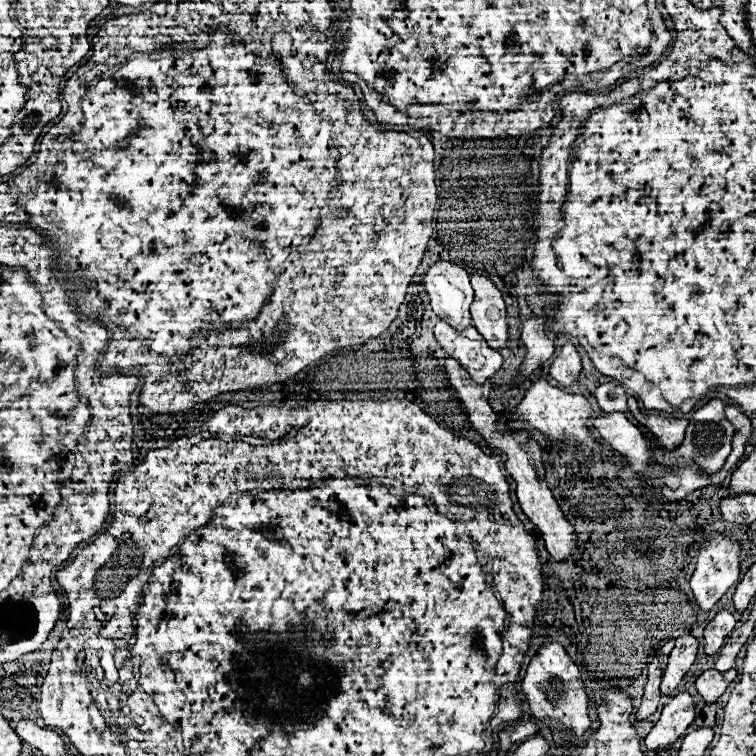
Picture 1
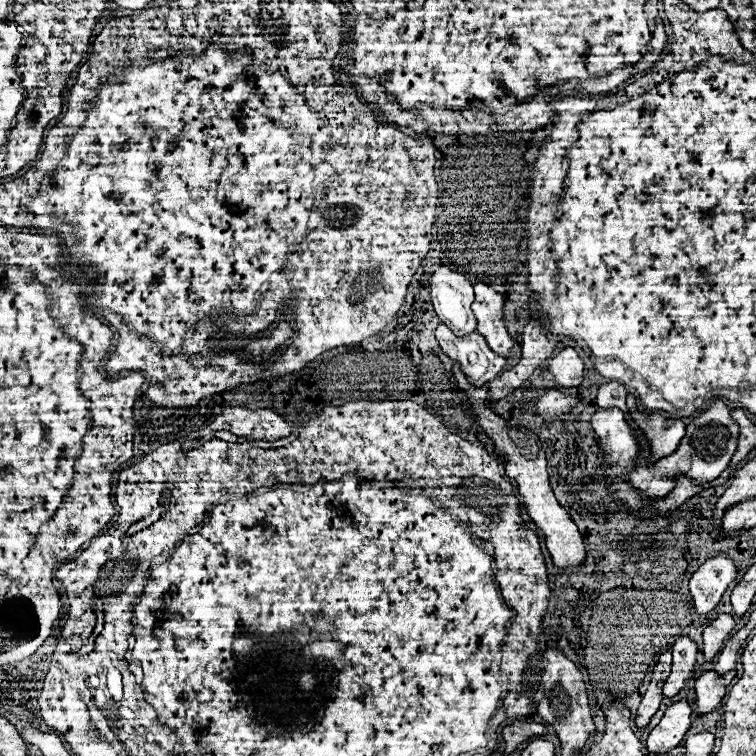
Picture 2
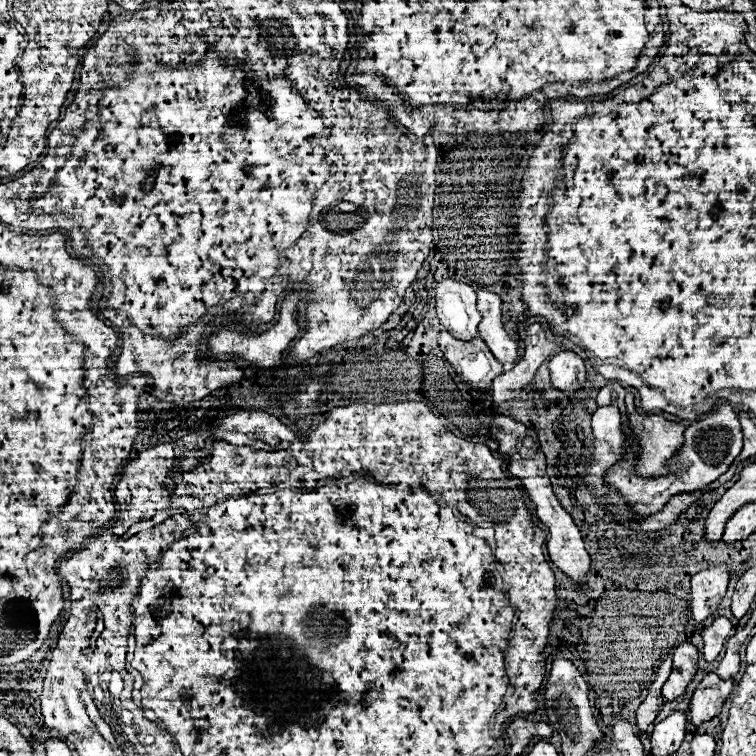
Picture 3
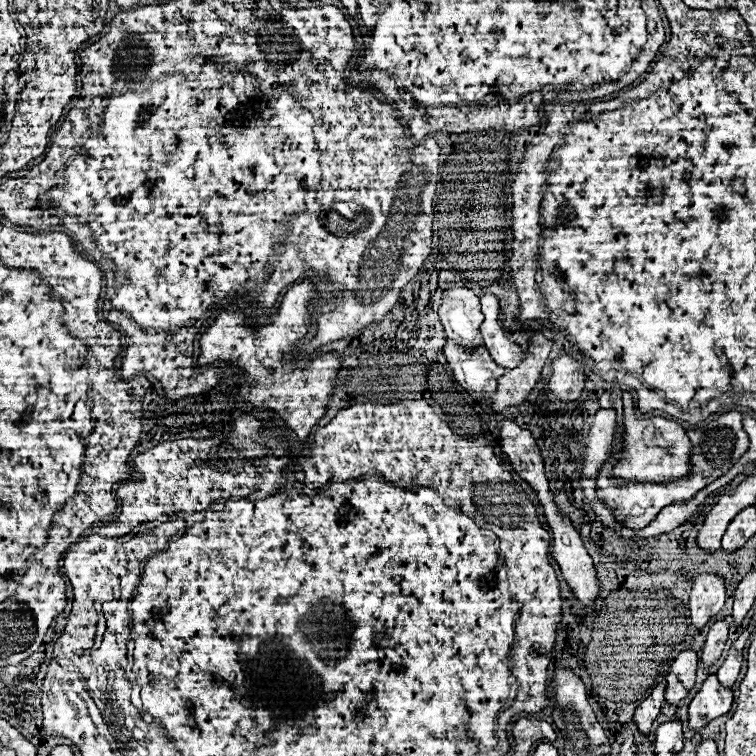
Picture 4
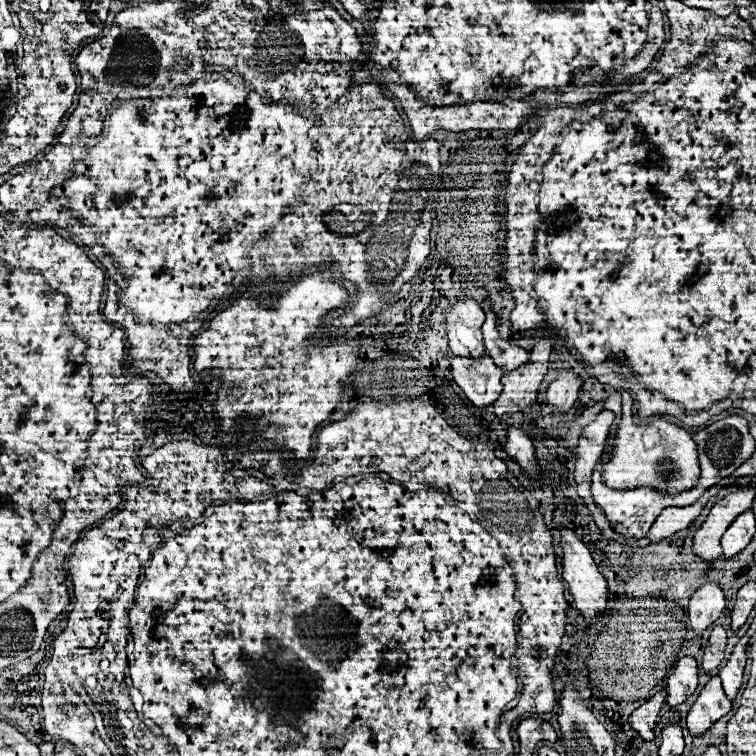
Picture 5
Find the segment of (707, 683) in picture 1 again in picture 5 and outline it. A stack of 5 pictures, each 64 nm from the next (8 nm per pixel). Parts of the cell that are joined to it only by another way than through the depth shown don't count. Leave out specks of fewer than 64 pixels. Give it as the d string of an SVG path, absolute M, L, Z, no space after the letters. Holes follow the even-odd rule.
M712 676L688 712L690 734L694 736L704 734L716 720L728 714L730 708L732 708L732 700L724 694L720 678Z

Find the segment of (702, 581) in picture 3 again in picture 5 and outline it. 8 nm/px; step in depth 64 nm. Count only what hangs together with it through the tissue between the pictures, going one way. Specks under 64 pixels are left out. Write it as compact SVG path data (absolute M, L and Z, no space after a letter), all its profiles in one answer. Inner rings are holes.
M706 582L690 598L690 606L688 606L690 626L698 636L702 636L702 632L720 618L722 610L724 610L724 592L720 584Z

